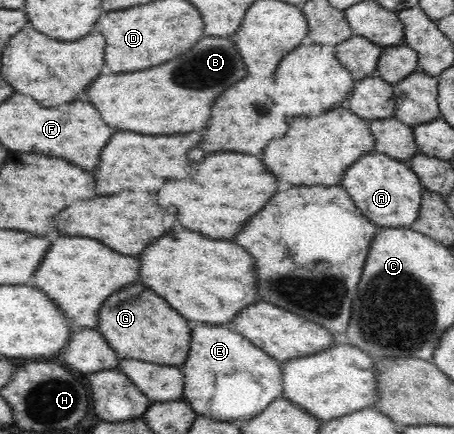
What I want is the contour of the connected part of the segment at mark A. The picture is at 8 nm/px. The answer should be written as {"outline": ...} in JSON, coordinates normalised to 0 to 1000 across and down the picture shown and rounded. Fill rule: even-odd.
{"outline":[[[830,350],[802,353],[764,387],[756,431],[778,468],[833,523],[903,523],[919,505],[927,445],[934,438],[919,401],[894,373]]]}

